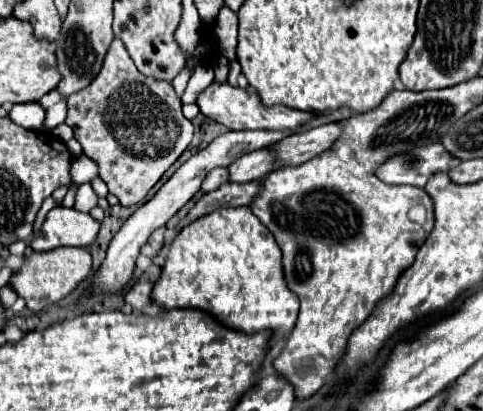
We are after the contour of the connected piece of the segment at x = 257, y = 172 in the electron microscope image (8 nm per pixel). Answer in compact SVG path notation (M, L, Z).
M266 147L242 155L228 167L230 181L236 181L236 183L258 181L272 169L276 169L272 167L272 151L266 151Z

